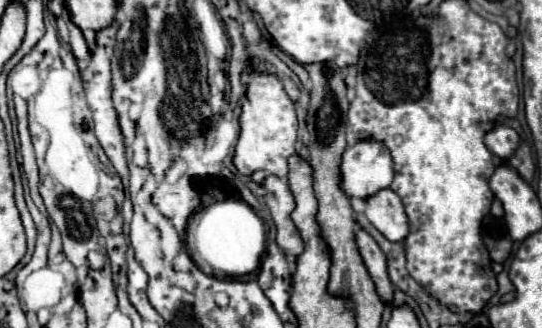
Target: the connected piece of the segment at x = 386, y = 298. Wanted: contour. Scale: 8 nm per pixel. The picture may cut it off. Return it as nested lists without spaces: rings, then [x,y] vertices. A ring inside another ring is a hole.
[[[361,228],[357,230],[357,246],[359,246],[363,262],[365,262],[369,274],[371,274],[371,278],[375,282],[377,294],[381,296],[381,300],[385,304],[391,304],[391,300],[393,300],[393,284],[391,284],[389,274],[385,270],[385,254],[377,246],[377,242],[373,242],[373,238]]]

